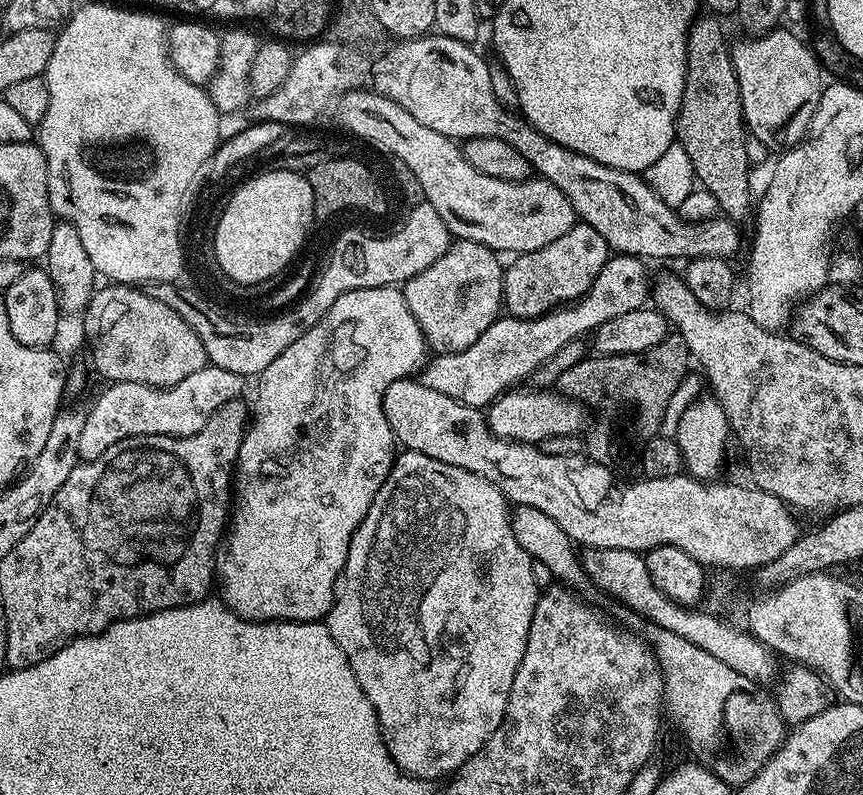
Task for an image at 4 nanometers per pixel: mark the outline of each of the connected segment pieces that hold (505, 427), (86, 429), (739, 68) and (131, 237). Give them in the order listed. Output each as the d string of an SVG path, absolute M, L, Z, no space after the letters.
M540 386L532 388L517 387L509 390L489 404L486 419L495 436L506 440L516 440L520 444L538 445L542 438L553 438L554 435L577 435L584 424L586 408L579 400L571 399L556 390L545 390Z
M205 366L190 378L182 378L169 388L155 388L142 382L117 380L87 409L82 435L78 438L78 454L81 461L93 460L110 446L131 436L189 436L198 434L208 419L226 402L243 397L245 377L230 370Z
M780 26L771 32L753 35L731 45L732 65L736 67L736 81L740 91L740 105L744 115L744 127L751 139L762 142L769 150L787 150L803 140L808 133L816 103L820 101L822 65L813 49L799 40L795 31Z
M88 4L85 8L77 7L73 11L59 29L54 54L50 54L50 62L43 74L50 90L50 107L46 110L46 118L42 118L38 125L38 143L46 158L48 197L53 213L63 223L76 227L82 238L82 246L86 246L86 254L90 254L90 262L94 262L97 273L103 279L105 276L105 281L129 286L147 286L181 279L180 271L184 268L184 260L186 264L186 252L184 256L184 248L180 245L180 225L184 220L180 212L183 195L195 181L195 176L201 169L201 161L212 151L216 131L222 126L222 113L214 106L207 91L201 85L187 80L173 64L166 43L166 24L159 20L159 15L148 12L131 12L128 8L111 8L108 4Z

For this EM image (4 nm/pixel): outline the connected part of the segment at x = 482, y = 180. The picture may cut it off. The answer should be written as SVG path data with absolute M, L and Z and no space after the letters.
M361 90L354 97L346 99L342 105L343 121L364 128L364 132L372 136L372 140L375 140L375 144L379 145L380 149L391 149L392 152L399 153L408 164L412 165L412 168L417 169L420 180L423 181L425 201L430 206L434 206L438 214L442 214L442 222L446 222L448 231L456 240L473 240L486 245L497 254L505 254L504 252L519 254L542 250L542 246L550 242L558 242L558 238L562 238L562 234L569 232L573 224L577 223L576 213L572 211L566 194L562 194L558 186L539 178L518 182L490 178L474 166L470 166L463 147L451 136L438 134L438 130L430 130L430 126L422 126L422 122L418 122L418 118L414 118L414 114L410 114L410 110L391 95L379 96L376 92L367 91Z

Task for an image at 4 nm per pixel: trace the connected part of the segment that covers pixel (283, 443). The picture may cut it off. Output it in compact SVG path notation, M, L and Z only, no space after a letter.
M399 287L363 288L362 290L350 290L346 294L342 294L342 298L338 298L338 302L334 302L334 306L330 306L328 313L326 313L313 328L306 330L302 334L302 338L298 338L298 342L293 342L291 346L286 346L286 350L282 350L282 354L278 354L278 358L274 358L274 362L270 362L270 366L266 366L266 370L260 373L258 377L258 383L260 383L260 385L256 388L256 405L254 403L251 405L250 423L248 429L244 431L242 446L238 450L238 458L236 459L236 471L234 473L234 503L230 508L230 523L227 525L226 539L223 541L222 551L218 556L218 584L219 587L220 584L224 587L224 596L222 595L222 600L223 603L228 605L231 612L237 612L243 620L295 620L298 624L320 622L327 617L328 611L332 608L332 599L334 598L334 590L336 589L336 579L338 579L340 571L344 568L344 563L348 557L348 547L352 541L352 536L356 533L356 527L366 518L366 514L370 510L370 506L374 502L378 490L383 486L386 482L386 478L392 472L392 462L394 459L392 447L397 447L398 441L396 437L392 435L391 428L385 426L384 422L384 395L386 394L386 386L390 386L390 382L394 382L395 380L403 380L411 377L413 374L419 373L429 352L430 348L425 341L424 331L418 326L418 322L410 310L410 306L406 302L403 291L401 291Z

